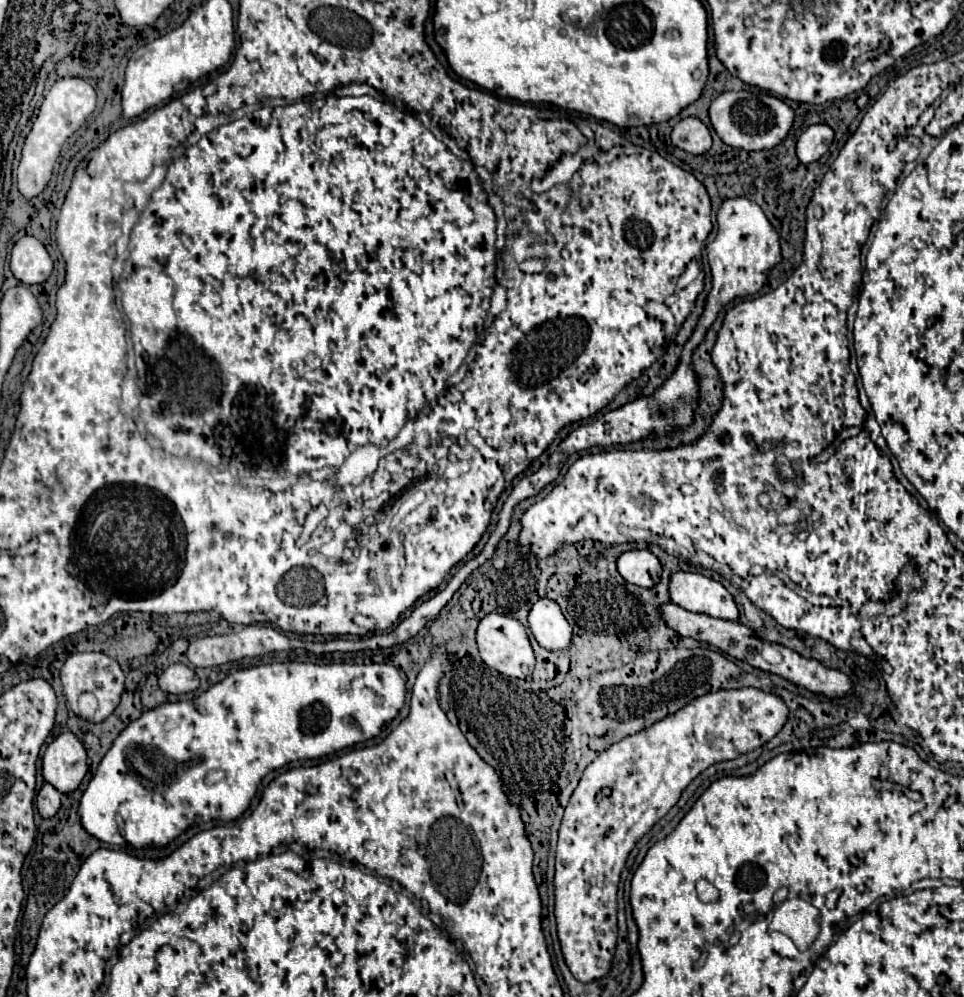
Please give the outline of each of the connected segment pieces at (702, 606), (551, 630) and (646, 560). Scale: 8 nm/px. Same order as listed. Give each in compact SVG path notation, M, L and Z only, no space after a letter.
M674 573L670 581L670 597L672 603L692 613L706 613L726 621L738 621L740 617L728 589L722 583L698 573Z
M538 599L530 611L530 629L548 651L562 651L572 643L572 627L552 599Z
M632 549L618 557L618 571L628 583L652 589L662 577L662 563L646 549Z

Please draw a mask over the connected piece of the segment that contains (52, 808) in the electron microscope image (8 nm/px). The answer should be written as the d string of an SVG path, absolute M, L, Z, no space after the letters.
M44 783L44 787L40 789L38 797L36 797L36 807L38 807L38 813L46 819L46 817L54 817L60 809L60 799L62 795L50 785L50 783Z

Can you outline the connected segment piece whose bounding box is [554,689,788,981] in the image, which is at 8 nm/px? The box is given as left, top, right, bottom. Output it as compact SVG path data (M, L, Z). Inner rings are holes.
M736 689L736 691L724 691L724 693L708 693L708 697L698 697L696 701L692 701L692 705L686 705L684 709L680 709L680 713L674 713L672 717L666 717L664 721L658 721L656 725L652 725L652 729L640 731L632 737L626 737L624 741L612 745L610 749L606 749L606 753L602 753L594 763L590 763L576 787L576 791L570 797L570 803L564 811L564 819L560 825L560 839L558 839L558 849L556 849L556 879L554 879L554 887L556 887L556 921L558 921L558 937L560 937L560 945L562 945L562 953L566 959L566 965L570 967L572 975L578 981L594 981L604 977L604 973L608 973L608 969L612 967L612 955L614 955L614 947L616 947L616 935L618 935L618 927L616 927L616 893L618 893L618 883L620 883L620 875L622 869L626 865L626 859L630 855L630 851L634 849L634 845L638 843L640 837L644 837L644 833L648 833L654 823L658 819L662 819L680 799L682 791L686 789L686 785L706 767L720 763L720 761L728 761L728 759L736 759L738 755L744 755L748 751L754 751L758 747L762 747L764 743L768 743L786 723L788 719L788 707L784 705L784 701L780 701L780 697L772 695L772 693L764 693L760 689Z

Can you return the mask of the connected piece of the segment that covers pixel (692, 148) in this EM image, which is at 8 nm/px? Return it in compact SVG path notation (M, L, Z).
M686 117L674 125L672 143L688 153L702 155L712 147L712 137L710 137L708 127L700 119Z

